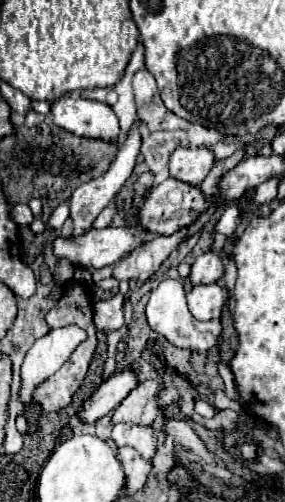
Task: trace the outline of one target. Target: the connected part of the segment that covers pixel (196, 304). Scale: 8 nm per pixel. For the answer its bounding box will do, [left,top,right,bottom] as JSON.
[188,285,224,321]

